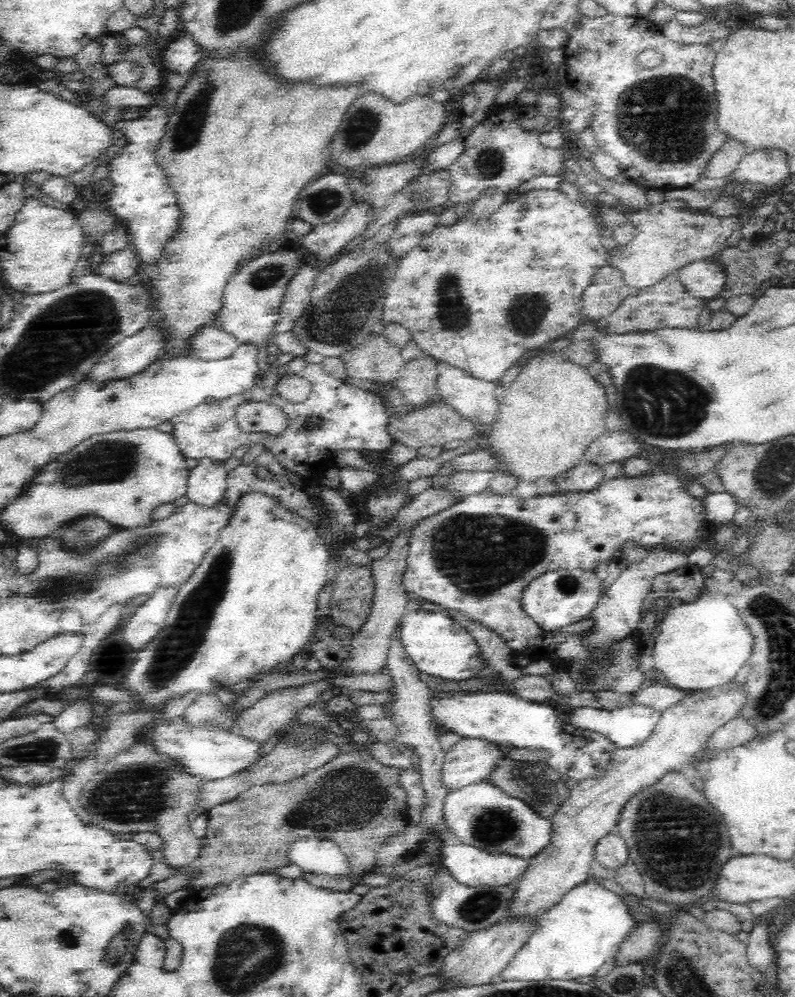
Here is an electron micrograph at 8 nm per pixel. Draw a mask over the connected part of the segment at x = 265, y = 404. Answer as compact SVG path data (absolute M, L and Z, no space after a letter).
M249 400L239 404L234 420L243 431L281 433L287 423L287 414L280 405L263 400Z

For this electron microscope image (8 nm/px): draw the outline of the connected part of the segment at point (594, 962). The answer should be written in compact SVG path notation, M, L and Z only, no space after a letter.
M593 878L571 888L558 904L548 909L540 922L540 930L530 936L512 962L502 969L502 980L574 980L596 974L637 925L628 911L623 894L608 890Z

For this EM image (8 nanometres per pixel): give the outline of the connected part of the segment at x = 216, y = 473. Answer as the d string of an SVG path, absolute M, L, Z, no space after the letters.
M203 458L191 463L187 480L187 497L204 506L216 504L226 490L224 461Z

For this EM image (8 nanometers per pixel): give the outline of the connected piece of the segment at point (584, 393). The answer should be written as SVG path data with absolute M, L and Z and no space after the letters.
M545 349L544 354L538 354L527 362L514 382L501 388L504 399L496 422L491 425L489 450L502 459L505 473L518 477L522 482L538 483L542 478L552 480L576 466L588 445L606 432L609 404L605 390L606 387L596 380L588 367L568 359L562 350Z

